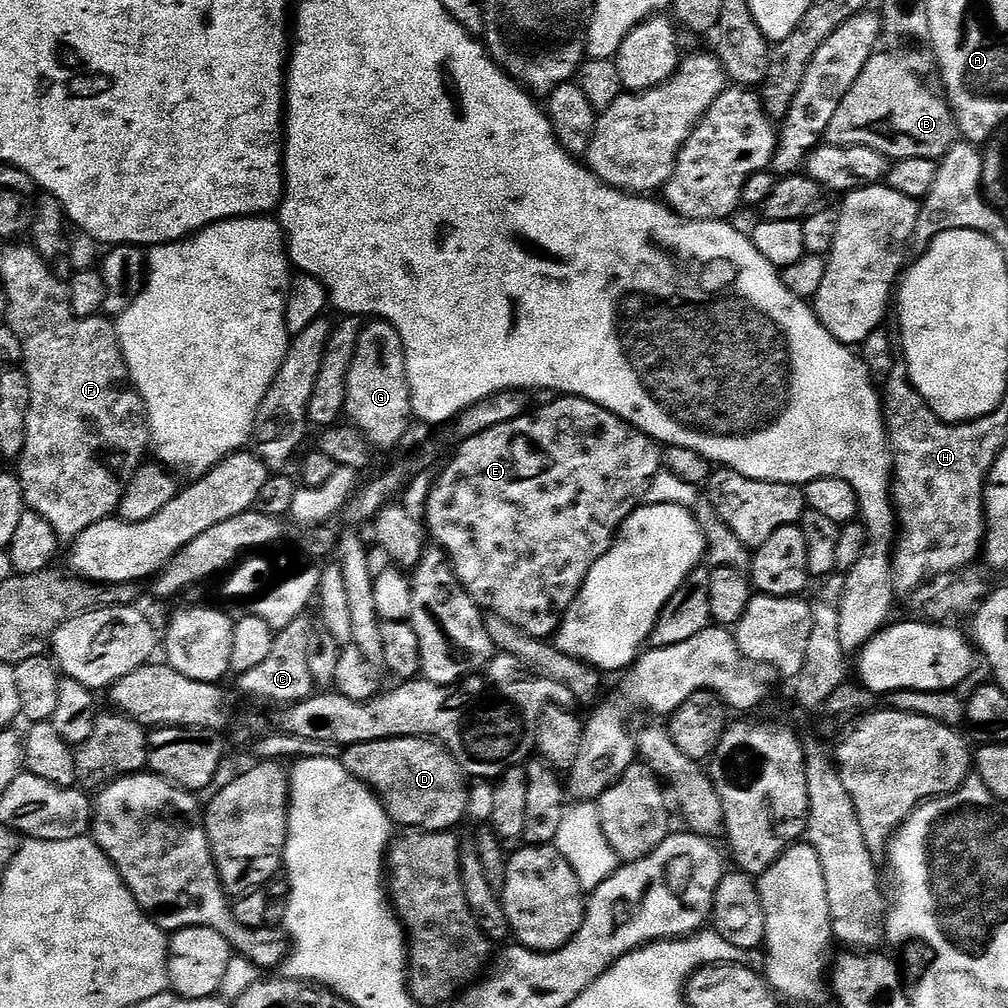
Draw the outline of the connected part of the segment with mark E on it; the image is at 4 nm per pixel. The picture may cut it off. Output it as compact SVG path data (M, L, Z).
M561 395L553 400L556 400L553 404L538 409L536 413L533 411L531 414L519 416L516 420L494 426L490 430L482 430L482 434L474 434L474 438L459 445L455 449L456 457L441 470L440 477L437 478L436 485L428 496L428 505L424 508L425 517L423 516L427 535L431 539L432 536L436 539L433 540L435 547L444 549L458 582L470 594L473 602L485 613L502 618L526 635L543 641L555 637L559 632L560 622L580 592L580 587L584 585L586 574L590 574L594 562L598 562L598 558L606 554L606 550L616 539L616 533L624 524L624 519L647 501L649 492L654 488L652 479L662 472L661 449L651 436L640 432L633 424L626 423L610 410L594 402L583 400L581 396Z

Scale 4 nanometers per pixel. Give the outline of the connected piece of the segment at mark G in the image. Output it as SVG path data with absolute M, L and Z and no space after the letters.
M379 318L365 323L360 330L360 337L354 350L354 360L350 362L350 374L346 378L346 402L344 411L351 427L361 433L373 449L392 448L408 432L408 423L413 423L412 399L408 389L408 375L406 374L406 358L402 338L392 324Z

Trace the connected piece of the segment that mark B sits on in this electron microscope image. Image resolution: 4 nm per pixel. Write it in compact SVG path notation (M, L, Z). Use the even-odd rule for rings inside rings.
M877 51L866 62L862 74L850 86L846 98L834 110L824 140L834 146L853 144L878 150L889 161L926 158L939 161L954 143L954 117L943 95L931 92L916 73L906 70L895 56Z

